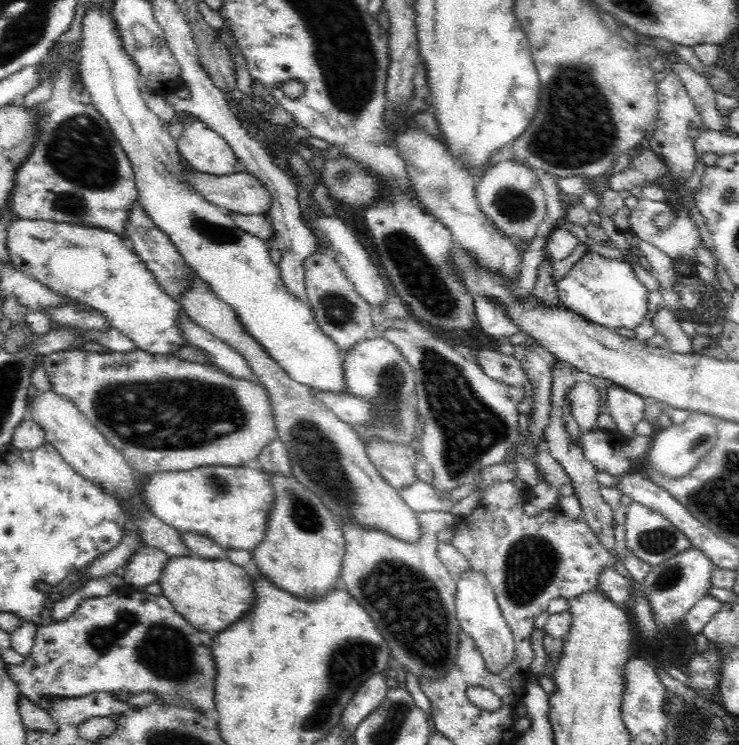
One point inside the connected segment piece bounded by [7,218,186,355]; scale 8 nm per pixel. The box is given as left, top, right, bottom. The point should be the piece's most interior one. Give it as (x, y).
(94, 266)

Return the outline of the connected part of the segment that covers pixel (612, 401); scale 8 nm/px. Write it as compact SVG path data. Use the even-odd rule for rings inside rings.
M617 384L607 387L607 398L604 409L617 424L617 430L627 439L636 436L636 424L643 419L644 398L635 392L630 392Z

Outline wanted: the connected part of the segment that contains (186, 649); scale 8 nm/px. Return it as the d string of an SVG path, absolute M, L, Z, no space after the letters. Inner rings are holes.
M124 584L114 594L108 596L100 596L100 598L84 599L80 602L80 606L73 612L69 618L64 621L56 621L50 625L38 625L38 631L35 637L35 643L32 647L32 652L27 656L25 661L20 665L7 665L10 677L16 681L20 692L28 697L34 704L38 704L42 698L50 699L57 697L83 697L90 693L118 693L118 692L131 692L138 694L140 692L154 692L158 694L158 701L160 703L168 703L168 705L182 705L188 709L194 709L202 714L215 716L215 680L217 677L217 670L214 657L212 656L211 644L213 634L200 632L194 626L181 616L172 604L172 601L163 595L152 595L143 589L134 589L132 586Z

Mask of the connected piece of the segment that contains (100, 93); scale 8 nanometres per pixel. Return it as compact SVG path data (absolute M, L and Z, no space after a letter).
M101 5L98 7L92 7L92 10L90 11L88 10L88 13L83 19L81 38L81 85L79 87L86 92L89 92L91 96L91 104L98 109L98 112L104 117L104 120L107 120L114 137L116 137L116 141L120 144L120 147L124 149L126 155L128 155L132 165L132 170L134 171L135 185L139 194L137 202L139 202L143 211L146 212L149 219L152 220L152 222L160 228L162 232L165 232L169 236L169 239L174 243L178 252L184 257L185 263L195 271L202 281L206 282L206 285L210 287L210 290L212 290L218 298L221 298L222 302L225 302L232 307L232 310L237 314L237 317L240 319L240 324L246 329L246 332L257 339L261 346L264 347L264 350L277 362L278 365L281 366L282 369L284 369L284 372L288 374L292 380L309 386L312 389L321 390L322 392L332 391L346 393L346 383L344 382L344 355L339 352L336 343L330 337L326 336L326 333L316 322L315 314L311 305L306 303L306 301L298 299L298 297L292 295L288 291L288 288L284 285L284 281L282 280L279 265L276 265L270 257L270 248L268 248L268 244L266 244L263 239L258 238L257 236L254 236L238 227L238 225L234 223L234 219L232 219L232 217L230 217L223 208L208 202L208 200L196 193L196 191L192 189L192 185L184 179L184 170L186 170L186 166L188 164L184 162L184 158L177 148L177 142L172 138L172 136L170 136L170 132L168 132L168 124L165 123L156 113L152 112L145 103L145 100L141 97L139 89L140 73L138 73L138 67L136 67L136 63L134 63L130 58L130 55L126 54L126 51L124 51L124 43L122 43L122 39L120 39L120 35L118 35L116 23L114 23L114 19L112 19L112 12L108 12L108 10Z

